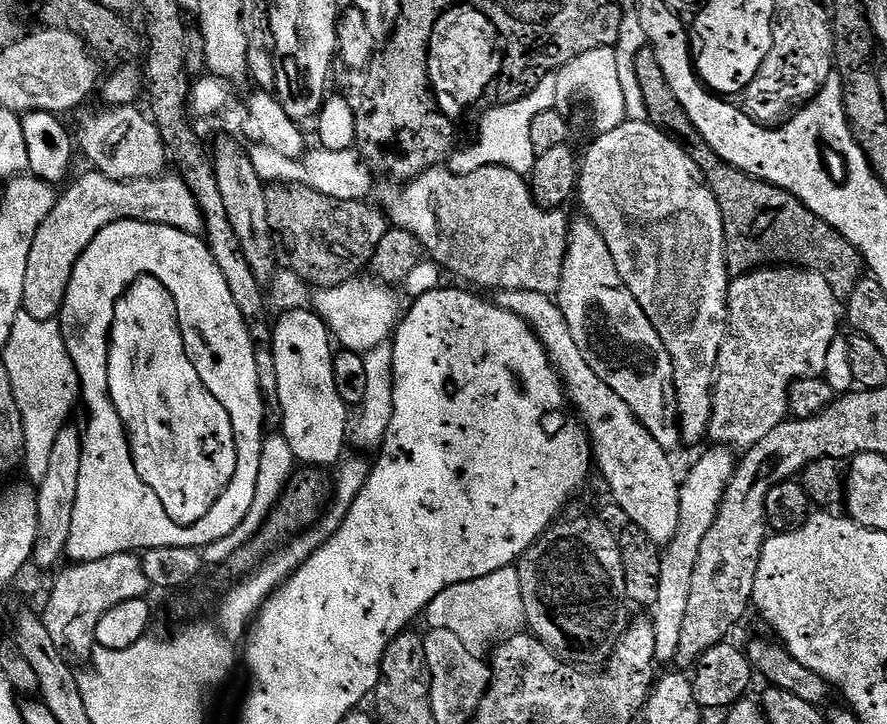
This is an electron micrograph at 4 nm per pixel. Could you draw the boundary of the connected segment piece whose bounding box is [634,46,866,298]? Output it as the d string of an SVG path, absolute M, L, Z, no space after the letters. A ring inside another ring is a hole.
M651 46L638 50L634 67L638 73L642 98L646 102L648 123L667 132L684 147L690 158L694 158L708 189L718 202L724 223L724 253L729 277L745 276L747 272L755 272L765 266L792 265L822 274L838 298L847 298L866 272L860 251L850 246L850 242L846 242L846 238L842 238L834 226L818 218L818 214L814 214L814 210L810 210L794 194L765 180L747 176L742 170L722 160L704 141L702 134L698 134L682 102L678 102L674 90L670 90L670 82L666 82L666 73L658 62L658 54Z

